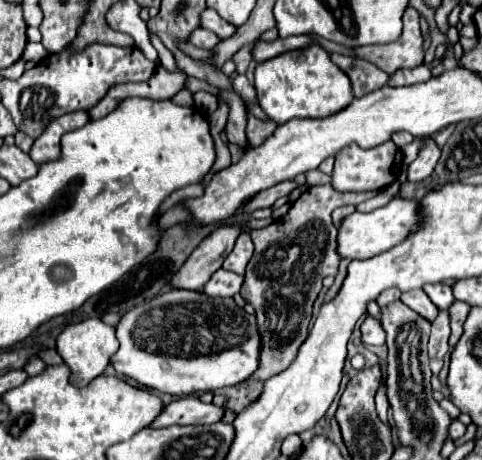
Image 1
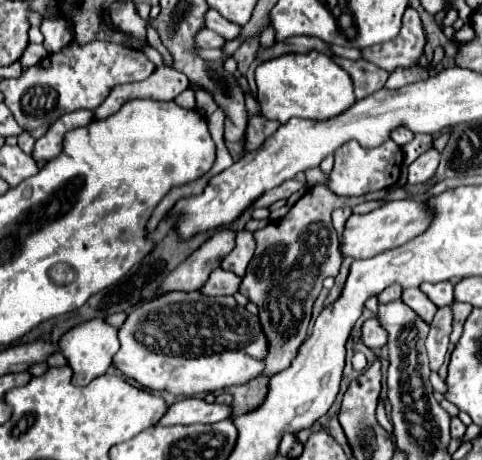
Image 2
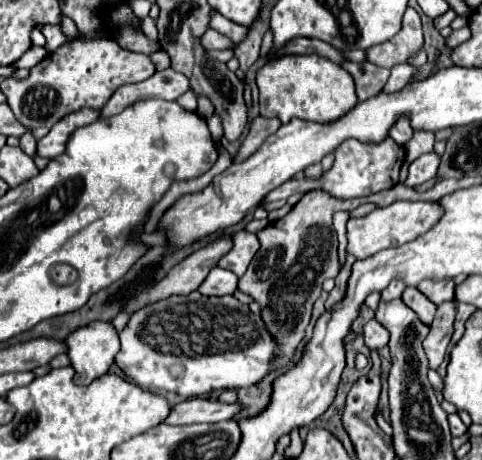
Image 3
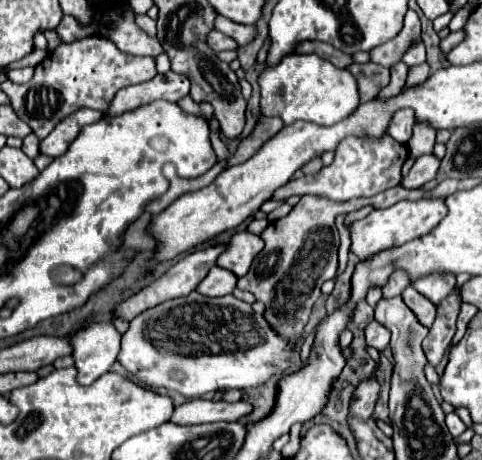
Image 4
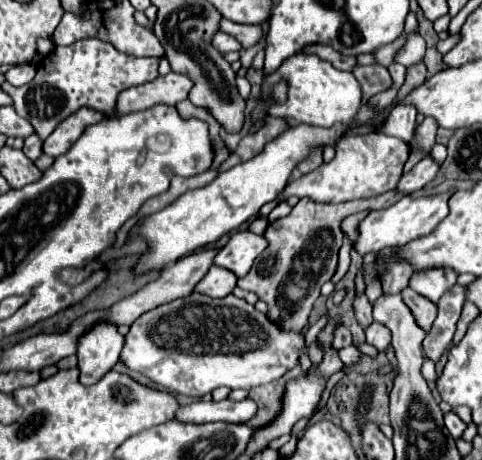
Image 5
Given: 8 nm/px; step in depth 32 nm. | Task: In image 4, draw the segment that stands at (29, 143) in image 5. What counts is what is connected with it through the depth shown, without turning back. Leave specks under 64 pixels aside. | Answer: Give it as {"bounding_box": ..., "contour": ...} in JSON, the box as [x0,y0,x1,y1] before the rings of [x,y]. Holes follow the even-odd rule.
{"bounding_box":[22,134,38,158],"contour":[[[28,134],[24,140],[22,140],[22,150],[24,150],[24,154],[26,156],[30,156],[30,158],[36,158],[38,156],[38,138],[34,136],[34,134]]]}

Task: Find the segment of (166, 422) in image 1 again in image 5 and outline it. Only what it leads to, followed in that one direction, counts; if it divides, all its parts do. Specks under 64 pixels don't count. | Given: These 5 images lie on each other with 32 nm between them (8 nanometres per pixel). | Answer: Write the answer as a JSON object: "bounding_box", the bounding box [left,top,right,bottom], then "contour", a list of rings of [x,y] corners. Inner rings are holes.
{"bounding_box":[174,398,256,424],"contour":[[[246,398],[242,402],[222,400],[222,402],[192,402],[180,406],[174,420],[186,424],[204,424],[204,422],[246,422],[256,414],[256,402]]]}

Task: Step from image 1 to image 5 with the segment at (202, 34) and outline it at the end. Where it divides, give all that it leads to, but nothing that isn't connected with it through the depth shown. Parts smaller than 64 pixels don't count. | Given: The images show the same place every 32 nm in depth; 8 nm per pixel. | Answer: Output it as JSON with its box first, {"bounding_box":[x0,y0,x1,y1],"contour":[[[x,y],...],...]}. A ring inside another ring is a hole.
{"bounding_box":[212,32,242,52],"contour":[[[216,32],[212,36],[212,46],[218,50],[218,52],[230,52],[230,50],[240,50],[242,46],[238,44],[236,38],[224,34],[224,32]]]}

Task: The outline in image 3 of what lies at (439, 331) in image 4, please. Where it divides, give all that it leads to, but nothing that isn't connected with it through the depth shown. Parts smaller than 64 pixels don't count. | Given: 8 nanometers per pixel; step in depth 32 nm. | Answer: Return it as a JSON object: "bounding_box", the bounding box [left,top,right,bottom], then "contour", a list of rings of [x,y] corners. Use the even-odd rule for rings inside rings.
{"bounding_box":[424,302,456,368],"contour":[[[448,302],[448,304],[442,304],[438,306],[438,312],[436,312],[436,318],[434,322],[430,324],[430,334],[426,336],[424,340],[424,350],[426,350],[426,356],[430,360],[430,368],[438,368],[444,360],[444,354],[448,350],[448,344],[450,344],[450,336],[452,336],[452,324],[454,324],[454,308],[456,308],[456,302]]]}

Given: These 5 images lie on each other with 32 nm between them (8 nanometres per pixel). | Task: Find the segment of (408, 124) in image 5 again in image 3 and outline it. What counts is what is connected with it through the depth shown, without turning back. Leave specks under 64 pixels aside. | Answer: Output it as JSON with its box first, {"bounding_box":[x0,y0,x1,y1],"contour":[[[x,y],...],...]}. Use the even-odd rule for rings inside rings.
{"bounding_box":[390,120,412,146],"contour":[[[404,120],[400,122],[400,124],[396,124],[396,128],[392,128],[392,132],[390,132],[390,138],[396,142],[396,144],[400,144],[400,146],[404,146],[410,138],[412,138],[412,128],[408,128],[408,124],[404,124]]]}

